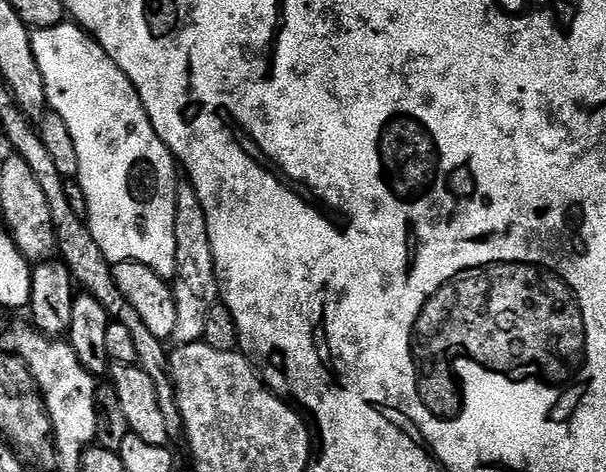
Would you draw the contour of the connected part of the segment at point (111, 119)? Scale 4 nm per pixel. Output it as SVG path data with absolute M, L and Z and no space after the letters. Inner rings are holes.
M65 21L57 27L31 32L32 56L42 73L47 106L66 121L78 153L78 182L88 206L88 232L109 264L141 263L166 281L176 279L176 188L178 163L165 145L140 100L136 87L122 69L83 27Z

